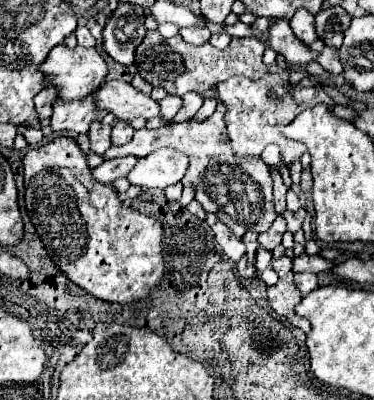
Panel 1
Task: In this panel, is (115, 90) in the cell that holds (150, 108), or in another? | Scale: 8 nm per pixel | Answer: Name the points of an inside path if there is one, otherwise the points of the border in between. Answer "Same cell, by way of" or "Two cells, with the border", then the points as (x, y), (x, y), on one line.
Same cell, by way of (134, 101)

